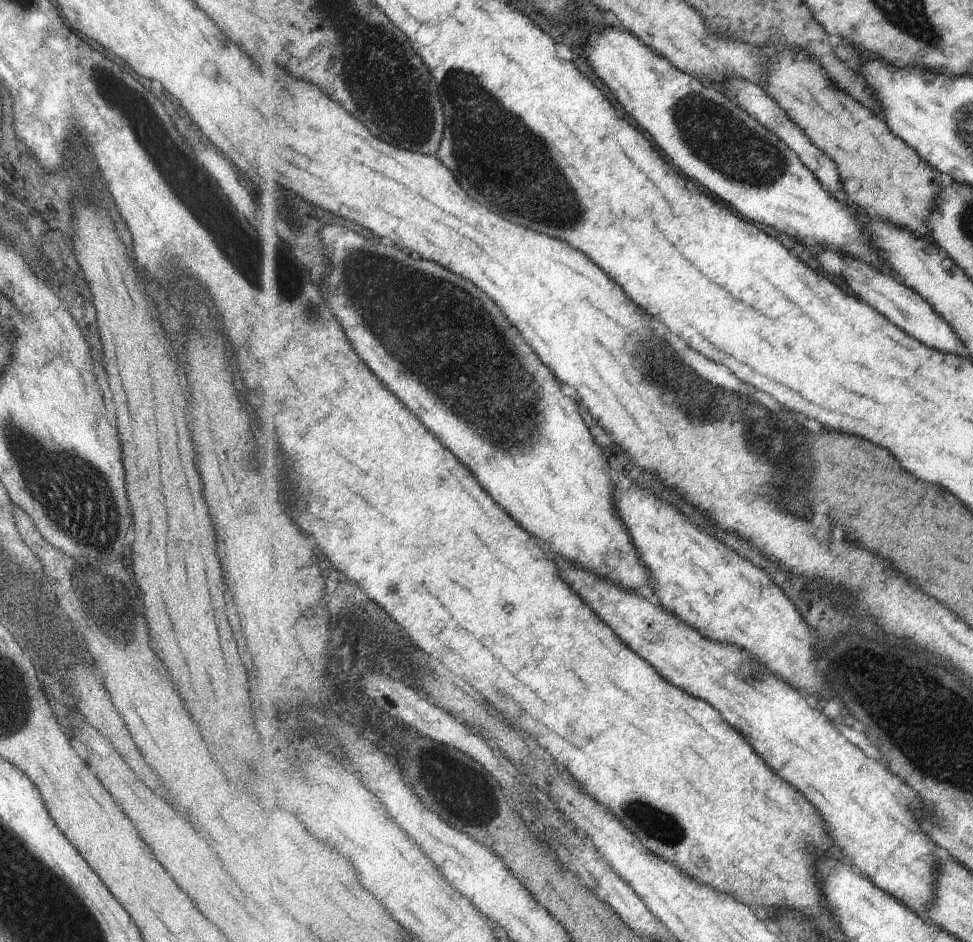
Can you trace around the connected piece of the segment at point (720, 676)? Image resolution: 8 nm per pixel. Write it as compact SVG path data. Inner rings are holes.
M557 558L559 570L576 593L615 628L626 644L639 656L652 664L661 676L671 684L682 688L691 696L712 704L723 718L750 742L766 763L789 784L798 788L827 821L828 831L843 856L863 870L879 888L902 901L911 911L927 919L927 914L938 900L938 879L942 866L942 853L932 838L925 832L923 822L928 810L924 808L922 796L913 790L900 776L897 776L885 763L870 758L852 744L831 724L831 720L809 706L809 702L787 682L775 676L765 664L741 647L720 643L703 636L697 629L669 612L647 594L639 594L625 589L614 582L605 580L589 572L570 560Z

